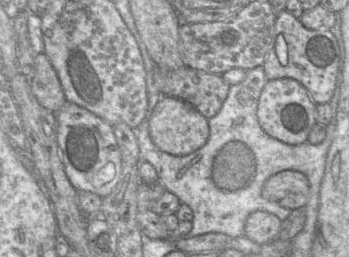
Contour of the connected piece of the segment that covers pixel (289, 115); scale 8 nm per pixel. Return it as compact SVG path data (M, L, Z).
M292 78L268 80L258 102L257 118L261 128L270 137L289 145L307 141L316 121L316 106L307 89Z

